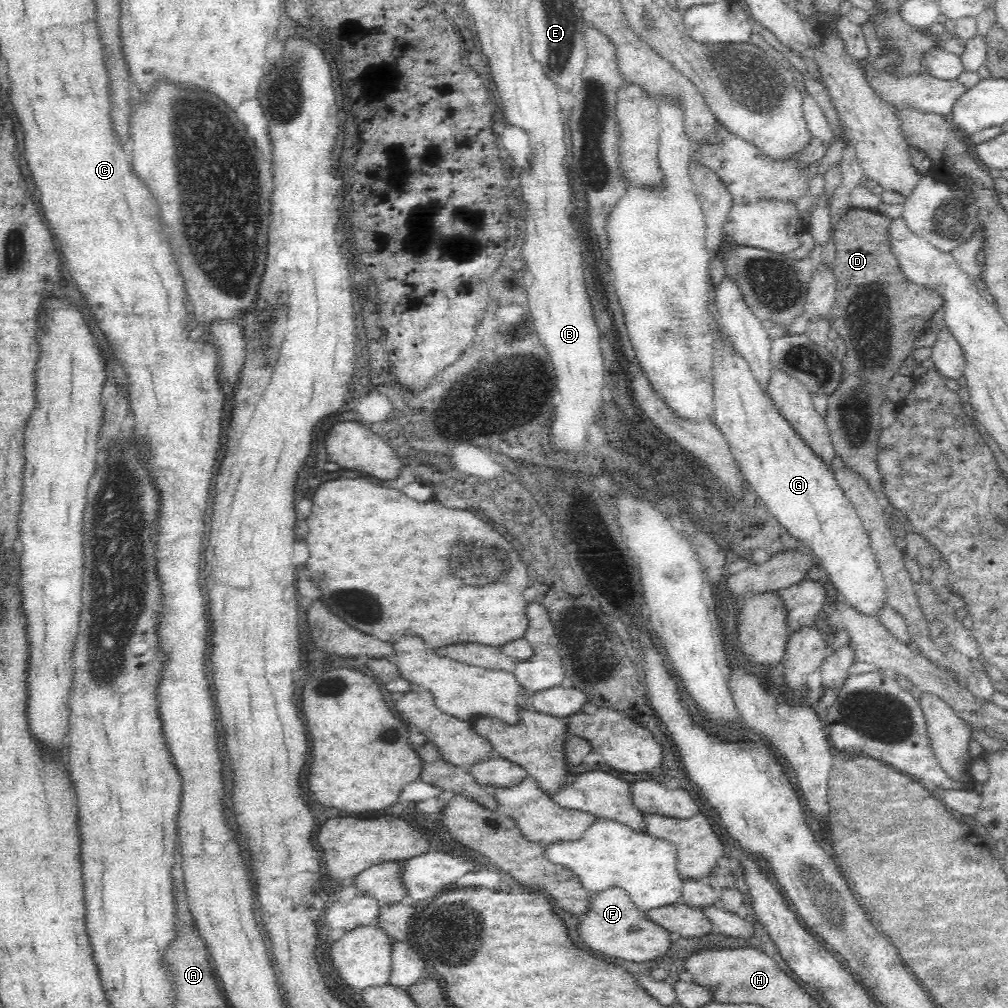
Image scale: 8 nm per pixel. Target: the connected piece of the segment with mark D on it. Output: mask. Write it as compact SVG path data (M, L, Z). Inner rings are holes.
M863 208L850 209L836 223L832 237L835 244L834 275L838 279L838 290L834 304L827 312L831 328L839 334L847 350L844 356L844 380L838 390L827 398L825 421L835 454L866 477L883 505L886 505L887 498L881 492L881 478L875 458L877 440L881 431L880 407L886 398L885 388L912 352L914 341L927 328L928 320L944 305L942 291L914 283L902 271L902 265L894 255L893 244L890 243L892 224L893 219L890 216L875 209Z

